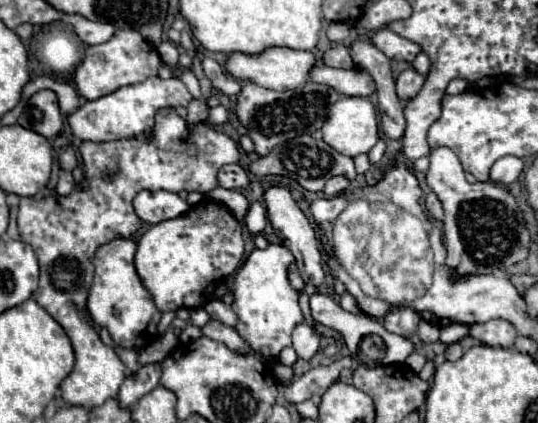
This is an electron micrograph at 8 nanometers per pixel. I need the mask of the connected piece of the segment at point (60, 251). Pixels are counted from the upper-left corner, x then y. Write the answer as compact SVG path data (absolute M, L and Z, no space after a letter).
M160 108L156 112L156 124L152 132L152 140L144 142L138 138L126 138L116 142L82 142L80 154L84 160L84 178L74 186L74 190L68 196L46 196L46 198L20 198L18 206L18 232L20 238L28 244L32 244L38 262L40 262L40 288L32 294L32 298L66 330L68 338L72 340L74 352L76 352L76 364L72 372L62 380L60 390L62 398L68 404L74 406L100 406L108 398L116 398L120 384L128 376L128 368L122 364L114 348L106 346L100 340L98 330L90 324L86 318L86 300L88 292L92 288L94 280L94 252L98 246L112 242L114 238L130 238L130 234L136 234L142 228L142 220L134 212L132 200L142 190L168 190L168 192L200 192L208 194L214 188L218 188L218 170L224 164L236 164L240 160L240 146L230 136L220 132L214 126L208 126L204 122L188 126L188 122L176 114L174 108Z

